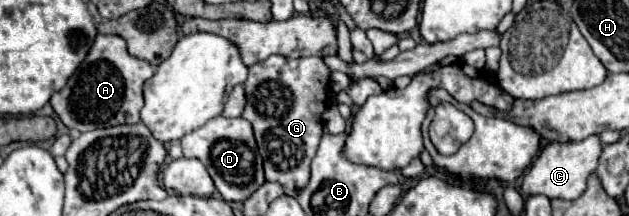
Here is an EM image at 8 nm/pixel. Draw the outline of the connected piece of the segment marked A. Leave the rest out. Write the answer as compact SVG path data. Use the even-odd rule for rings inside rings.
M97 35L89 55L67 81L67 85L51 97L51 107L65 127L77 131L93 131L99 127L133 125L139 121L143 107L143 83L153 77L153 65L131 57L125 41L117 35Z

